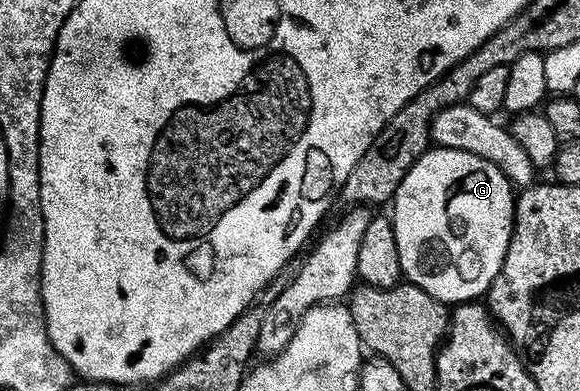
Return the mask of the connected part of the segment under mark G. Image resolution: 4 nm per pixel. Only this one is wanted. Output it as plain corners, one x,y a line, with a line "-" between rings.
431,147
404,174
404,182
400,182
392,201
396,250
400,250
403,277
447,306
469,304
485,297
496,274
500,274
500,266
504,266
504,254
514,229
515,199
509,178
492,162
464,150

